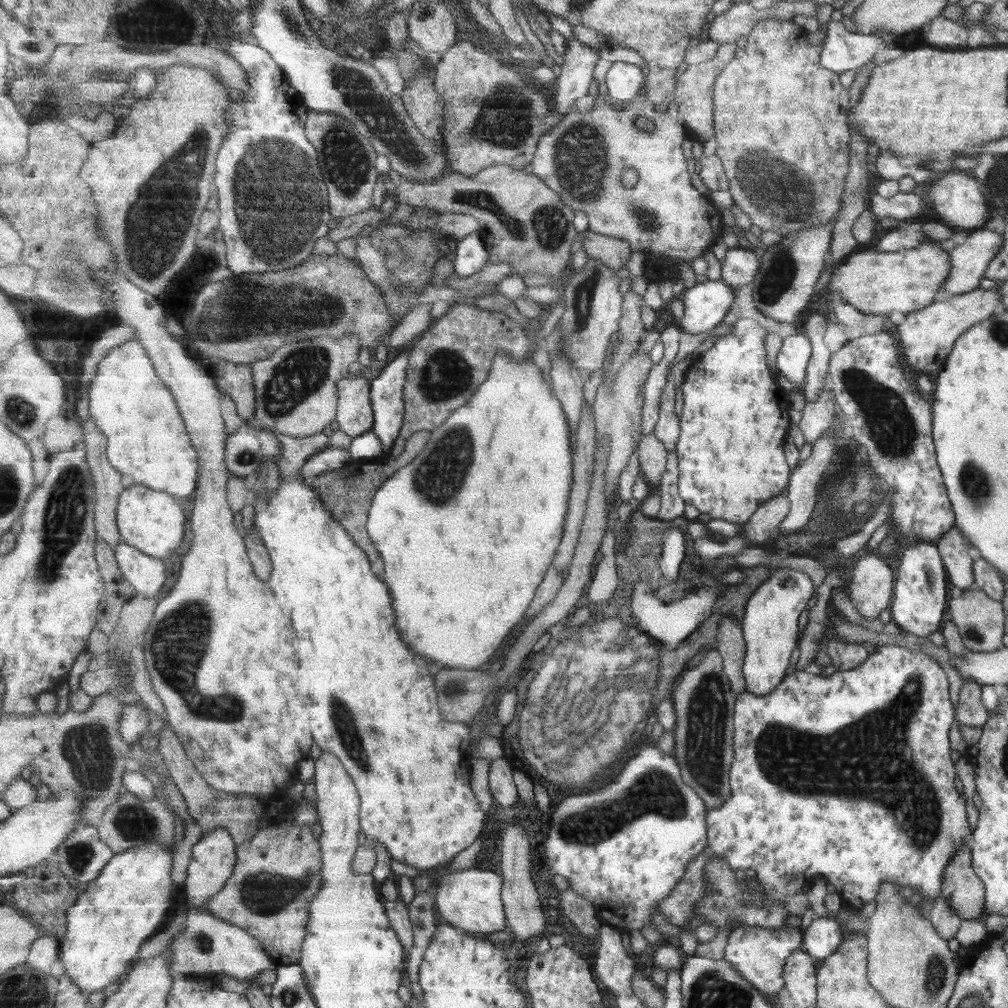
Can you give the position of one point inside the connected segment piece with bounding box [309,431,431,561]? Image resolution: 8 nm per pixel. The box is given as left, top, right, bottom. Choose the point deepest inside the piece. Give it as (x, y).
(350, 486)

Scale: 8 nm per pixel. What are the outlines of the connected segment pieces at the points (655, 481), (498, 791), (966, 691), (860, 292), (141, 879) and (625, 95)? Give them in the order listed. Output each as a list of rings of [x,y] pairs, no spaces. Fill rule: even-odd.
[[[652,432],[642,436],[638,445],[638,452],[643,476],[653,487],[659,488],[661,477],[663,477],[668,463],[669,452],[665,444],[657,439]]]
[[[505,758],[491,763],[489,770],[489,788],[492,796],[502,807],[514,806],[520,792],[514,781],[514,767]]]
[[[961,676],[962,685],[959,690],[954,718],[965,726],[982,726],[989,718],[987,710],[980,702],[980,684],[973,682],[970,676]]]
[[[935,241],[897,252],[853,250],[832,269],[827,288],[864,315],[887,316],[890,312],[906,315],[933,302],[933,295],[940,290],[949,269],[948,252],[941,251]]]
[[[149,843],[120,852],[107,863],[101,874],[87,884],[86,891],[67,912],[66,934],[59,939],[59,960],[63,962],[65,974],[87,996],[107,988],[109,984],[120,983],[131,963],[138,959],[143,942],[157,933],[171,909],[171,880],[174,867],[174,850],[161,843]]]
[[[620,60],[614,61],[606,79],[608,95],[617,100],[633,100],[645,83],[640,66]]]

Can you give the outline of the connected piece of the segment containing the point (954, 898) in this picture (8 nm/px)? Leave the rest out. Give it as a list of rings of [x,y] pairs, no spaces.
[[[969,837],[952,854],[945,865],[939,897],[955,910],[961,920],[983,918],[983,883],[970,865]]]

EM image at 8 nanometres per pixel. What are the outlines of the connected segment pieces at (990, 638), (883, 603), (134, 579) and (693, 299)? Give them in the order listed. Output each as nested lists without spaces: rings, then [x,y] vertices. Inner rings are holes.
[[[972,586],[962,590],[959,597],[950,599],[947,610],[965,648],[973,652],[993,652],[1003,646],[1004,614],[1000,601],[991,600],[982,590]]]
[[[868,552],[856,560],[844,588],[857,612],[865,620],[873,620],[890,605],[893,583],[893,566],[885,564],[875,552]]]
[[[125,541],[115,550],[121,572],[141,597],[157,597],[163,584],[167,582],[167,570],[163,560],[143,553]]]
[[[707,279],[684,289],[679,296],[684,305],[684,316],[679,319],[687,334],[701,334],[717,326],[735,300],[735,290],[725,280]]]

